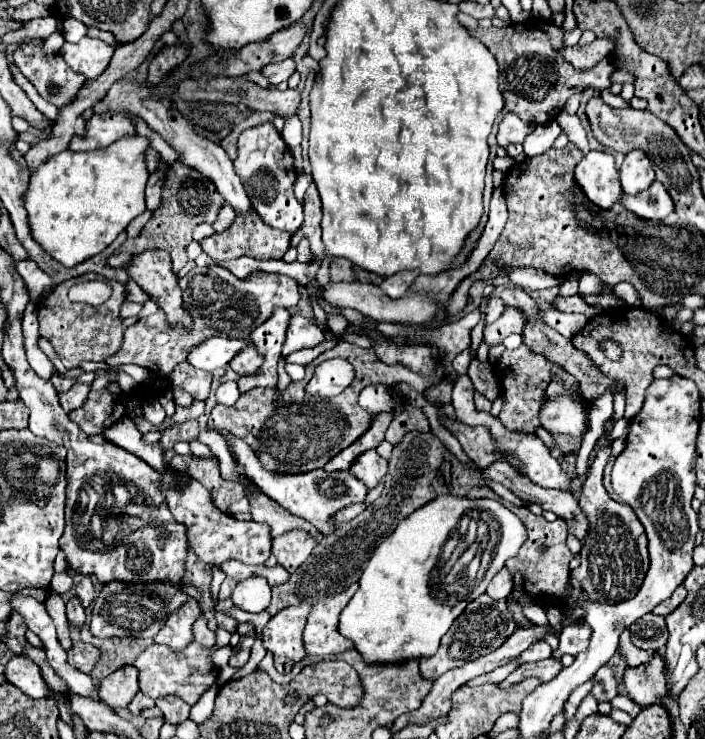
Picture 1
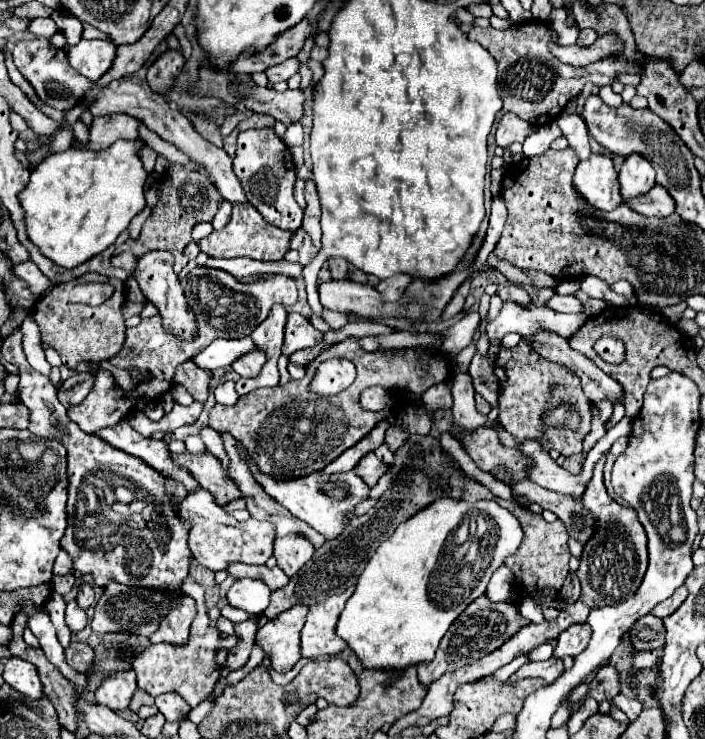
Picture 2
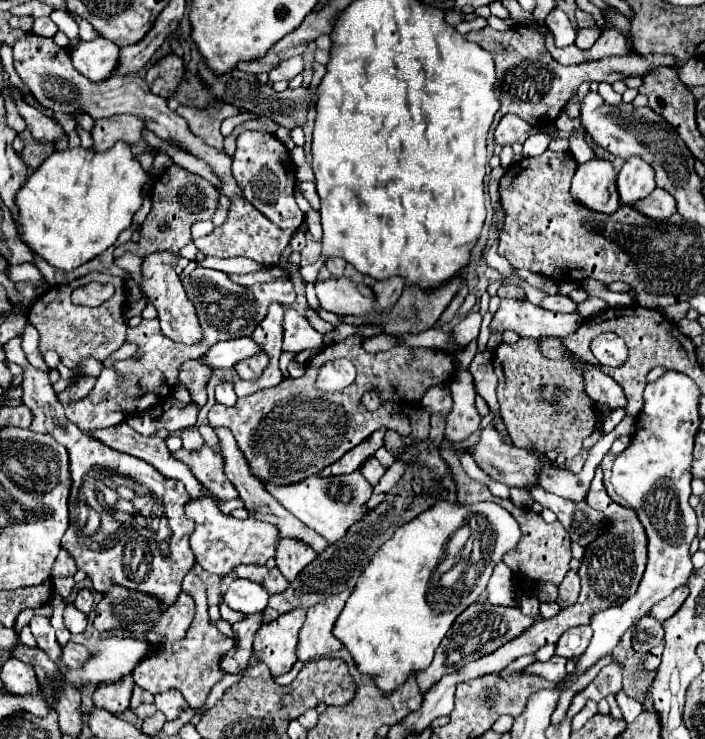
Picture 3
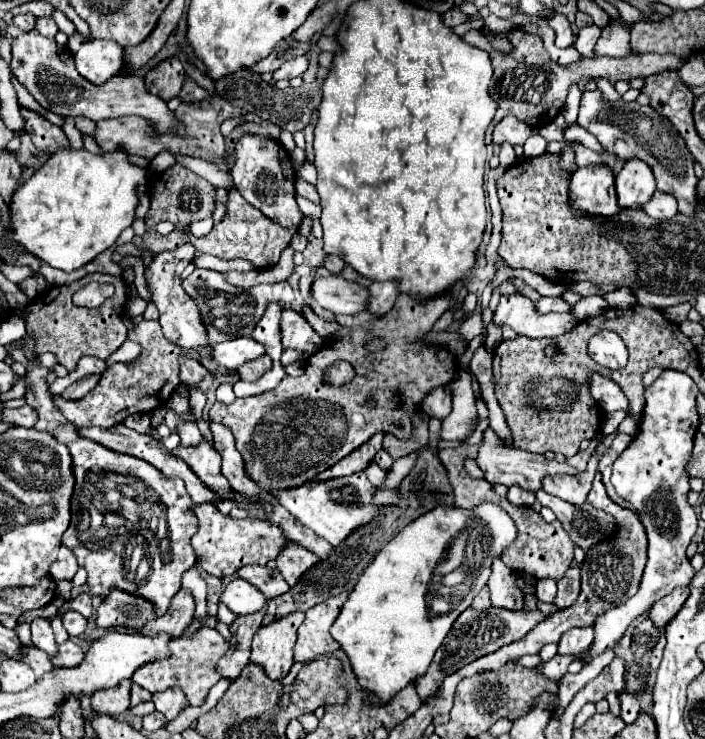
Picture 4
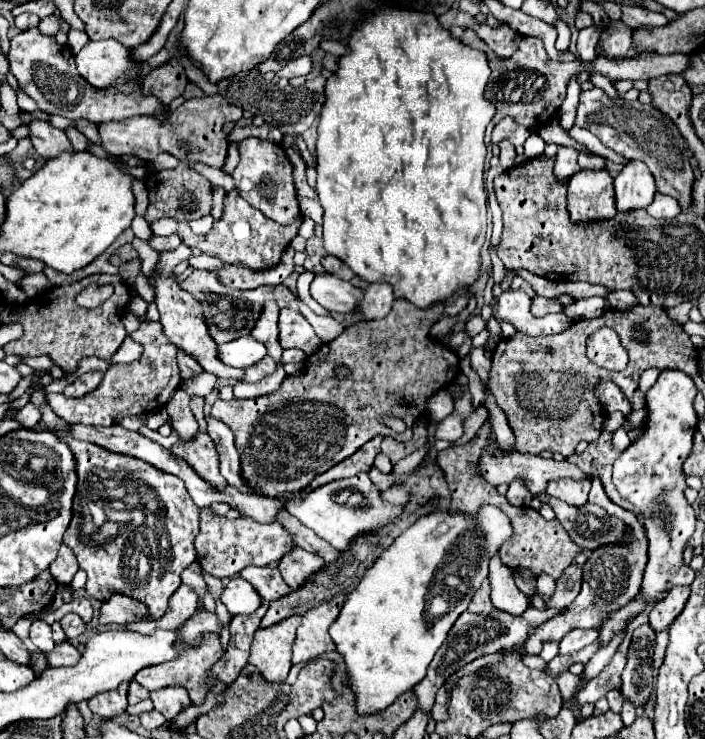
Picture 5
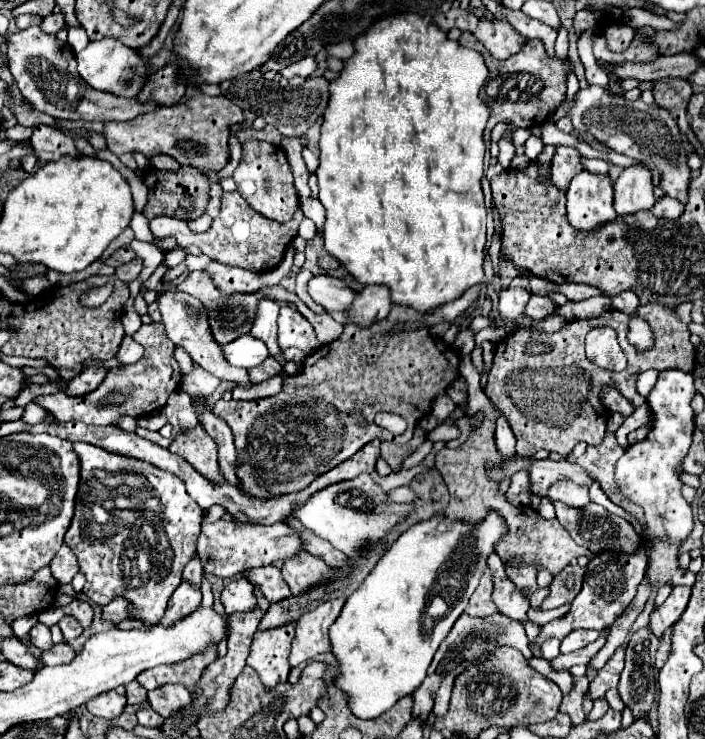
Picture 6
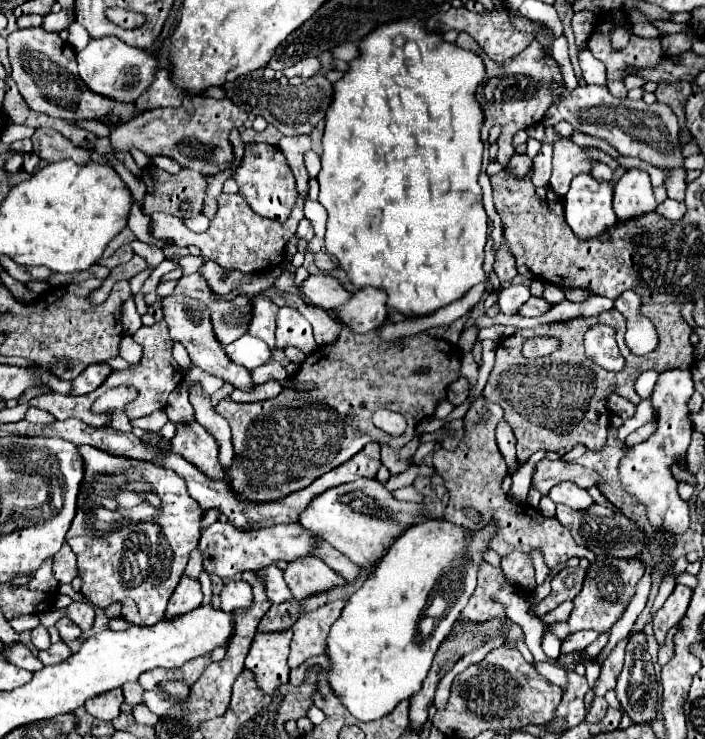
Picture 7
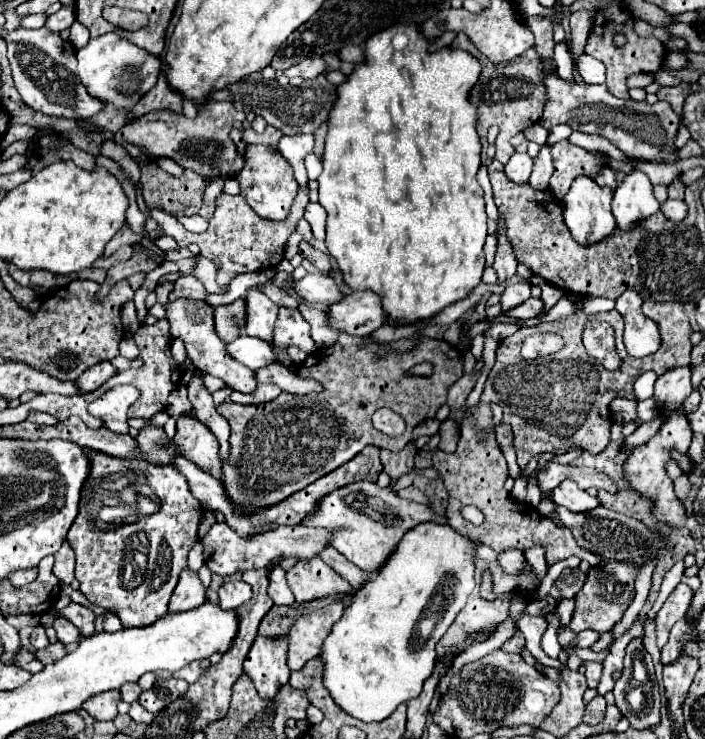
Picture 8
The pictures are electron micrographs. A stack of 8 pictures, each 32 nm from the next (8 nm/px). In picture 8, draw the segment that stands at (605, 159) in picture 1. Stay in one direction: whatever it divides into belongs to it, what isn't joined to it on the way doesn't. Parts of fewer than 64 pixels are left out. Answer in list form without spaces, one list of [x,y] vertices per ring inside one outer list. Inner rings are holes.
[[[580,176],[572,182],[568,194],[562,198],[562,212],[564,212],[564,222],[570,228],[576,242],[580,244],[598,242],[614,232],[616,220],[612,218],[610,202],[612,202],[612,190],[608,190],[608,186],[598,186],[588,176]]]

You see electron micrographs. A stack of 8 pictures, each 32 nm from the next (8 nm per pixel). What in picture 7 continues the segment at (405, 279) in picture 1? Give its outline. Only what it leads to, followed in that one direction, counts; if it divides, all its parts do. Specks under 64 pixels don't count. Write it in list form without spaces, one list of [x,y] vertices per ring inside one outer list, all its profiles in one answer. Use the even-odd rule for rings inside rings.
[[[372,286],[358,290],[352,300],[338,308],[336,312],[340,314],[340,320],[350,326],[356,332],[368,332],[382,324],[388,318],[388,306],[386,306],[388,294],[384,290],[376,290]]]

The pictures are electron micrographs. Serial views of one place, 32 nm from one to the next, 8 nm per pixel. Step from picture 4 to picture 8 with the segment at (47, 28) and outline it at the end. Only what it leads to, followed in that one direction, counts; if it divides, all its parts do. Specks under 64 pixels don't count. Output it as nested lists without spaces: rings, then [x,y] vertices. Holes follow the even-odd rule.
[[[62,6],[60,12],[56,12],[56,14],[52,14],[52,16],[46,18],[46,24],[44,26],[48,30],[52,30],[52,32],[62,32],[62,30],[70,28],[74,20],[76,20],[74,6]]]

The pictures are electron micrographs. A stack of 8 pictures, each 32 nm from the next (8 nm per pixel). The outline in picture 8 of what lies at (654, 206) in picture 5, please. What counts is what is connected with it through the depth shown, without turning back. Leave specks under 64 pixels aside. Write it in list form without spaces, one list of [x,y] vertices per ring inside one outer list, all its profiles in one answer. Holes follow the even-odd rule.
[[[666,200],[664,204],[660,204],[660,212],[674,222],[680,222],[686,218],[686,204],[682,200]]]

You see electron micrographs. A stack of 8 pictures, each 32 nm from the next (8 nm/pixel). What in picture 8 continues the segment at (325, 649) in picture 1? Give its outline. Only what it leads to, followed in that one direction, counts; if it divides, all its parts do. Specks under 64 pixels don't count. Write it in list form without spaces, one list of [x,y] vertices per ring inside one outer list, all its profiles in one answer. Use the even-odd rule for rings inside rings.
[[[336,600],[316,612],[300,616],[290,628],[288,644],[288,666],[290,670],[300,670],[310,658],[320,654],[324,638],[330,634],[332,624],[342,616],[344,602]]]

